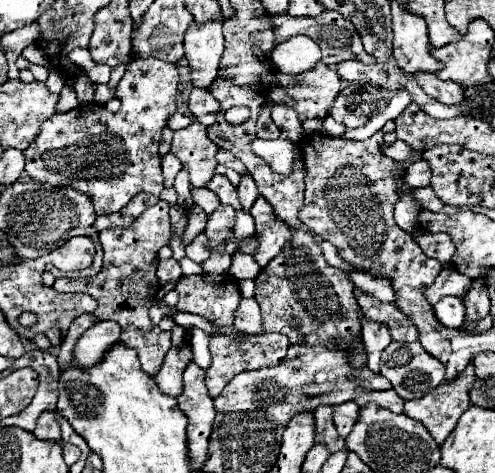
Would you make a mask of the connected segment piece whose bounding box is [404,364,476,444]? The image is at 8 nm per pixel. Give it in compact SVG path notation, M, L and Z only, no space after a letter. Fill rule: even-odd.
M468 364L468 368L466 368L464 372L460 372L454 380L448 380L448 382L436 386L430 394L426 394L426 396L422 396L422 398L418 398L418 400L406 400L406 402L404 402L404 414L408 414L408 416L414 418L414 420L424 422L424 426L428 428L428 432L432 434L432 438L434 438L438 444L442 444L444 438L454 430L454 426L456 426L458 418L462 416L462 412L470 406L470 396L468 396L468 392L470 392L474 380L476 380L474 368L472 368L472 364Z

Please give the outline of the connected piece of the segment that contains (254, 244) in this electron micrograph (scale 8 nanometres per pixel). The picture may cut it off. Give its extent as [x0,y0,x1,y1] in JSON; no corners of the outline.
[238,234,258,256]

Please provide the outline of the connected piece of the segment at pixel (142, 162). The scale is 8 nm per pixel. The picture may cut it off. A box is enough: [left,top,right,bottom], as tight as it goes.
[24,56,178,214]

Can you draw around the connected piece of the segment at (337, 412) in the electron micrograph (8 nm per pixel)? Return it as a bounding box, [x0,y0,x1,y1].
[334,402,360,438]

